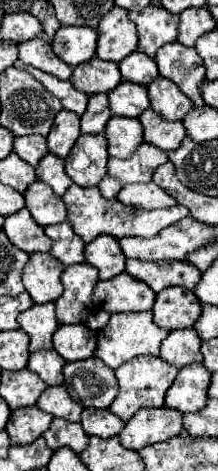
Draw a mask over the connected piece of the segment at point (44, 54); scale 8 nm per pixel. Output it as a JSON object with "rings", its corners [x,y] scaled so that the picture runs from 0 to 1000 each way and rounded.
{"rings":[[[202,81],[101,89],[83,93],[83,106],[92,106],[92,127],[110,136],[183,144],[193,153],[220,153],[275,170],[312,170],[330,161],[330,144],[239,110],[239,98]]]}

